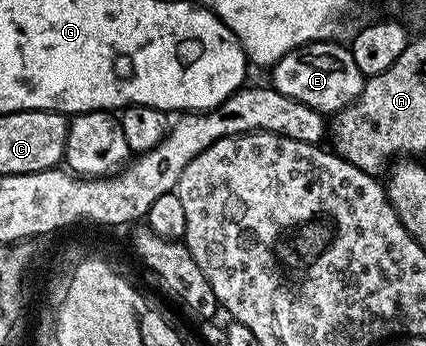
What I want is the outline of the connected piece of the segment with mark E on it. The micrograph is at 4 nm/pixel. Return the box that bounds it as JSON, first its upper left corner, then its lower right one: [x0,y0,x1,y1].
[271,42,366,113]

